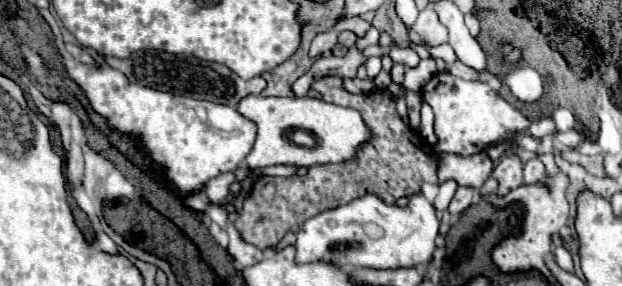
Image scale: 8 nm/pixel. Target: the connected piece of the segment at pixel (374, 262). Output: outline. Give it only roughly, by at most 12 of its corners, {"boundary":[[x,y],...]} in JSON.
{"boundary":[[424,195],[310,217],[296,263],[428,265],[440,221]]}

